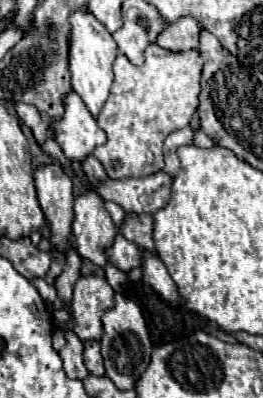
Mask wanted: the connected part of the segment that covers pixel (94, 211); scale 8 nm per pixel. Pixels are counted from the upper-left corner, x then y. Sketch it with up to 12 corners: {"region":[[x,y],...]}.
{"region":[[97,193],[75,199],[79,255],[99,267],[117,227]]}

